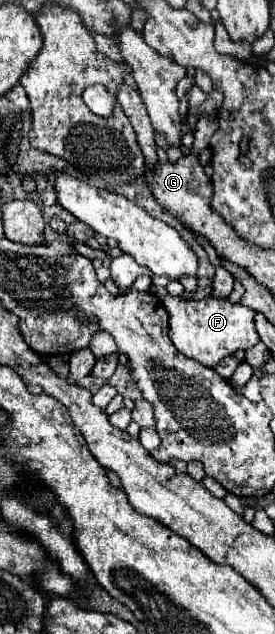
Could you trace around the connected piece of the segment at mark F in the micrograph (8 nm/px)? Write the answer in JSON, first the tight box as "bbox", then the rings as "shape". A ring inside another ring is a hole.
{"bbox":[163,296,259,368],"shape":[[[165,296],[163,306],[169,312],[169,338],[175,348],[191,360],[201,362],[207,368],[215,368],[223,358],[233,356],[237,350],[247,350],[259,342],[255,332],[255,312],[243,304],[231,304],[221,298],[203,298],[199,302],[183,296]]]}

